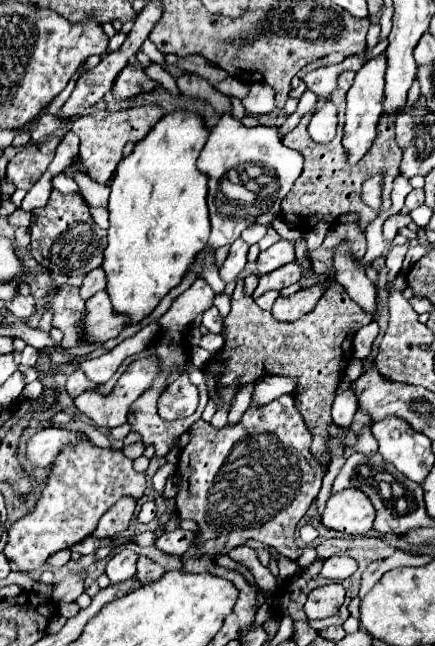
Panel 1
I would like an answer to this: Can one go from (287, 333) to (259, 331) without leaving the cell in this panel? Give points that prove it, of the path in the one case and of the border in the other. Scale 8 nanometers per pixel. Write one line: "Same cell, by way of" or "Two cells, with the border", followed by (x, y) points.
Same cell, by way of (273, 330)

